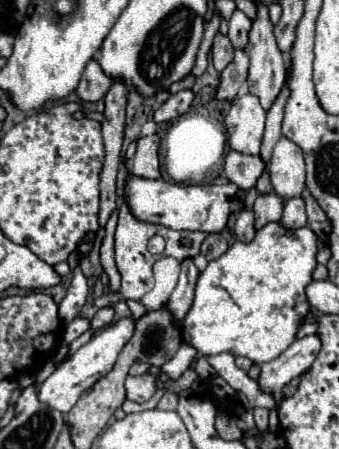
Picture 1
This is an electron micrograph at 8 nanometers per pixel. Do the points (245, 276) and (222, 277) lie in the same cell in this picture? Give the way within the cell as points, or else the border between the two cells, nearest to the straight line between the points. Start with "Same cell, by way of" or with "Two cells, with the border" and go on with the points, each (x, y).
Same cell, by way of (236, 286)

